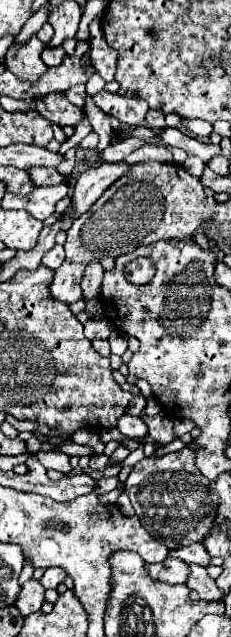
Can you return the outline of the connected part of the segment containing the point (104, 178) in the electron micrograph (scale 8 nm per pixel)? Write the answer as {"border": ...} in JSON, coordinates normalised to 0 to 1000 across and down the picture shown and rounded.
{"border":[[[498,254],[498,257],[437,257],[420,264],[377,264],[325,286],[325,298],[316,298],[316,311],[307,320],[325,323],[325,342],[351,339],[359,333],[377,333],[403,317],[455,301],[455,295],[472,295],[515,276],[532,276],[532,270],[567,267],[558,254]]]}

